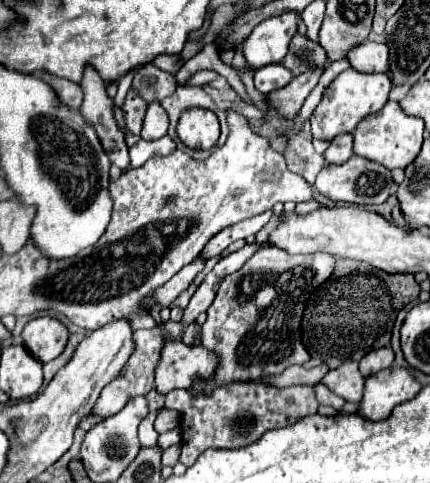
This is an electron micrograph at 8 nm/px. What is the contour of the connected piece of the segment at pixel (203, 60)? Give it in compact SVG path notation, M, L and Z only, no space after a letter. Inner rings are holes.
M206 44L196 56L192 56L188 62L184 62L182 68L180 68L174 76L176 76L176 80L178 80L180 86L188 86L188 80L190 80L196 72L200 72L200 70L216 70L220 76L224 76L224 78L230 82L230 86L232 86L238 94L242 94L242 98L246 98L246 100L250 102L250 98L248 98L248 94L246 94L246 90L244 90L242 80L240 80L238 74L232 70L232 66L228 66L228 64L222 62L216 44Z

